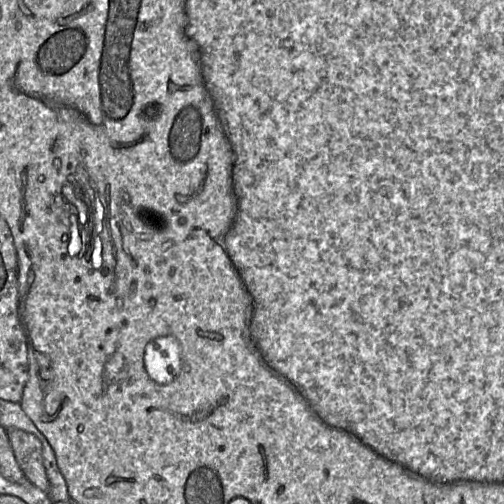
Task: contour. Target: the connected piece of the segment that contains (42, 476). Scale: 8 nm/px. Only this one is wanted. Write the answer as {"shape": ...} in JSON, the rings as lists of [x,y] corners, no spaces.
{"shape":[[[5,428],[16,462],[36,487],[47,493],[49,480],[43,465],[42,445],[31,433],[17,428]]]}

